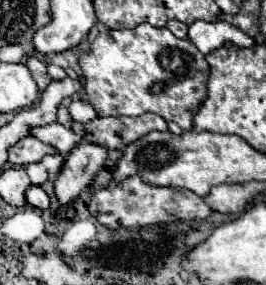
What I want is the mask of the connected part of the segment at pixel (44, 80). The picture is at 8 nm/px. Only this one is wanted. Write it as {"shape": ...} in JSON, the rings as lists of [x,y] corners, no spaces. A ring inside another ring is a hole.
{"shape":[[[28,56],[26,66],[28,66],[28,70],[30,70],[32,78],[36,80],[36,84],[38,84],[38,88],[40,88],[40,92],[44,92],[44,90],[46,90],[46,86],[50,84],[50,76],[48,76],[48,72],[46,72],[46,64],[44,64],[40,58],[36,58],[36,56]]]}

